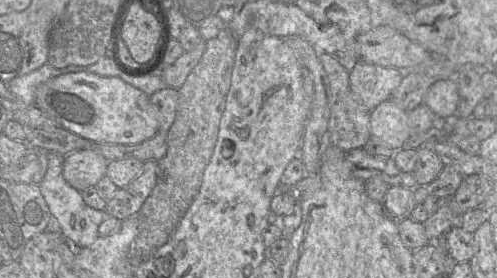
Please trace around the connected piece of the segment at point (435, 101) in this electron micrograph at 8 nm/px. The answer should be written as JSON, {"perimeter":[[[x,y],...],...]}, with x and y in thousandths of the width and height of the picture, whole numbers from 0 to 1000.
{"perimeter":[[[913,281],[871,291],[851,374],[861,381],[881,424],[911,424],[924,371],[922,309]]]}

